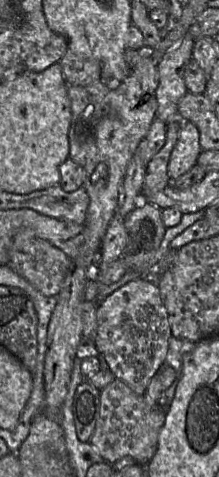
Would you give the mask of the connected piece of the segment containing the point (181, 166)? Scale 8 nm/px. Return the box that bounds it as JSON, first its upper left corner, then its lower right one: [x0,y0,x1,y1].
[167,121,202,181]

